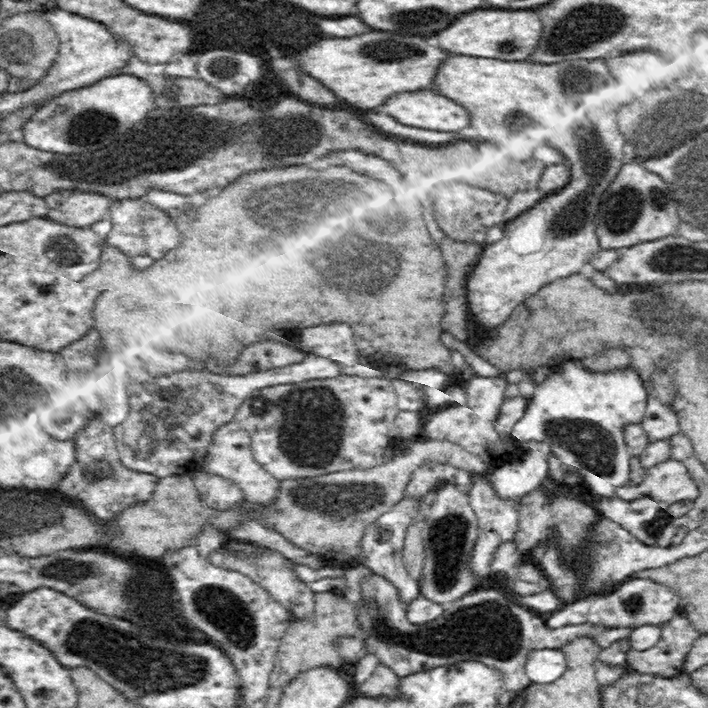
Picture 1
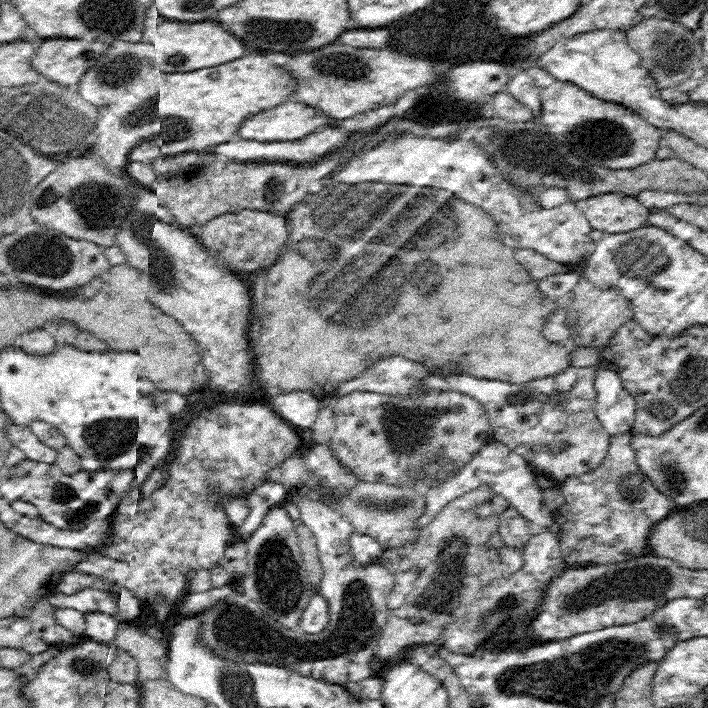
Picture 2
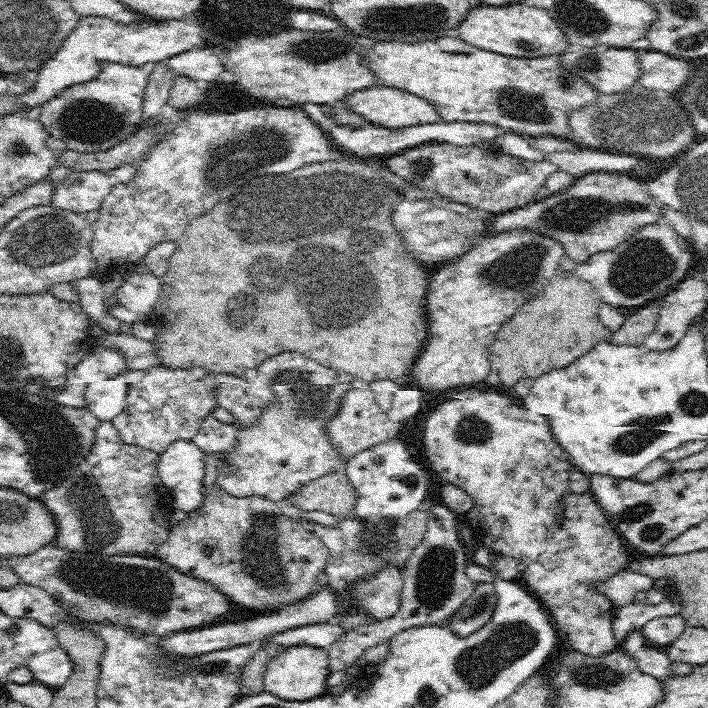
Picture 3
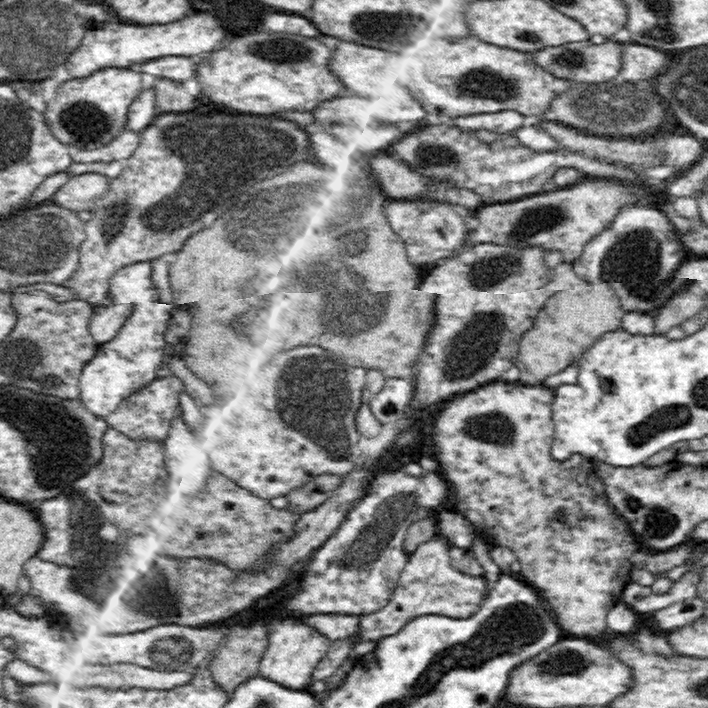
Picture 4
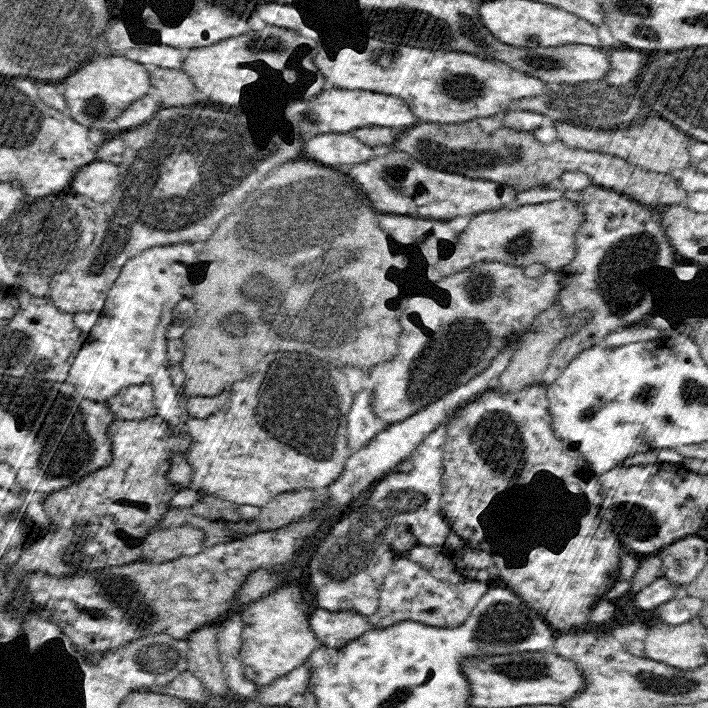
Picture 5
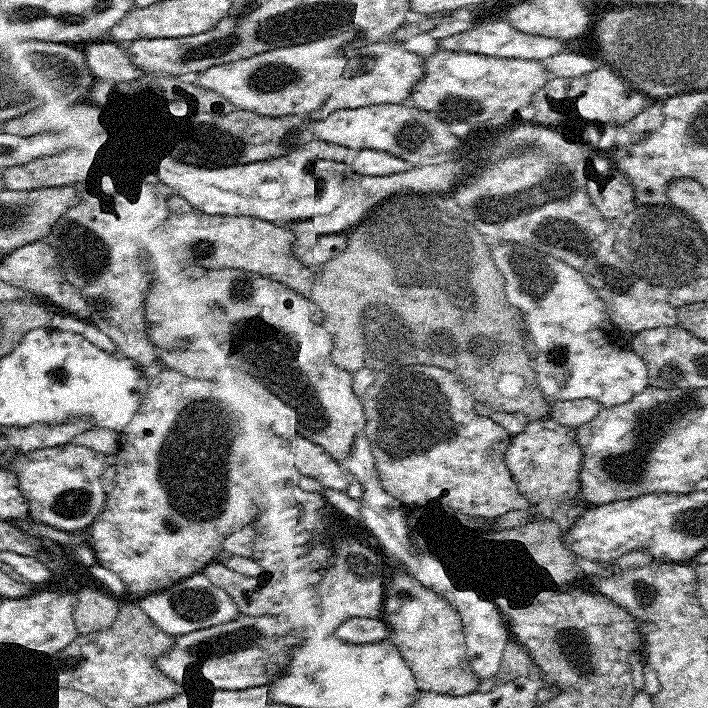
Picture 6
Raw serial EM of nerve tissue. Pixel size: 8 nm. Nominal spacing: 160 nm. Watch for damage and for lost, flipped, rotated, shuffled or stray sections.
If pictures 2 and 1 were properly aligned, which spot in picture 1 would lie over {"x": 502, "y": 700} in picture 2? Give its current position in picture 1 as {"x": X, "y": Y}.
{"x": 221, "y": 689}

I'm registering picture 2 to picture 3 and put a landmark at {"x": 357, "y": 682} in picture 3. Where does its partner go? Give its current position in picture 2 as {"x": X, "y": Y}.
{"x": 360, "y": 694}

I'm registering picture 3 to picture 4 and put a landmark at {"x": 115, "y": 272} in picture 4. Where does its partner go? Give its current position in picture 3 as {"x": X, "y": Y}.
{"x": 117, "y": 265}

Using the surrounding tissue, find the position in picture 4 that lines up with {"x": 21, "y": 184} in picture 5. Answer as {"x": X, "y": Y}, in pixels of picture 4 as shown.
{"x": 8, "y": 190}

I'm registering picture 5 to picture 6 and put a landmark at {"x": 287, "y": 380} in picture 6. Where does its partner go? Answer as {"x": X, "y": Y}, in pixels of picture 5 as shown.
{"x": 424, "y": 384}

